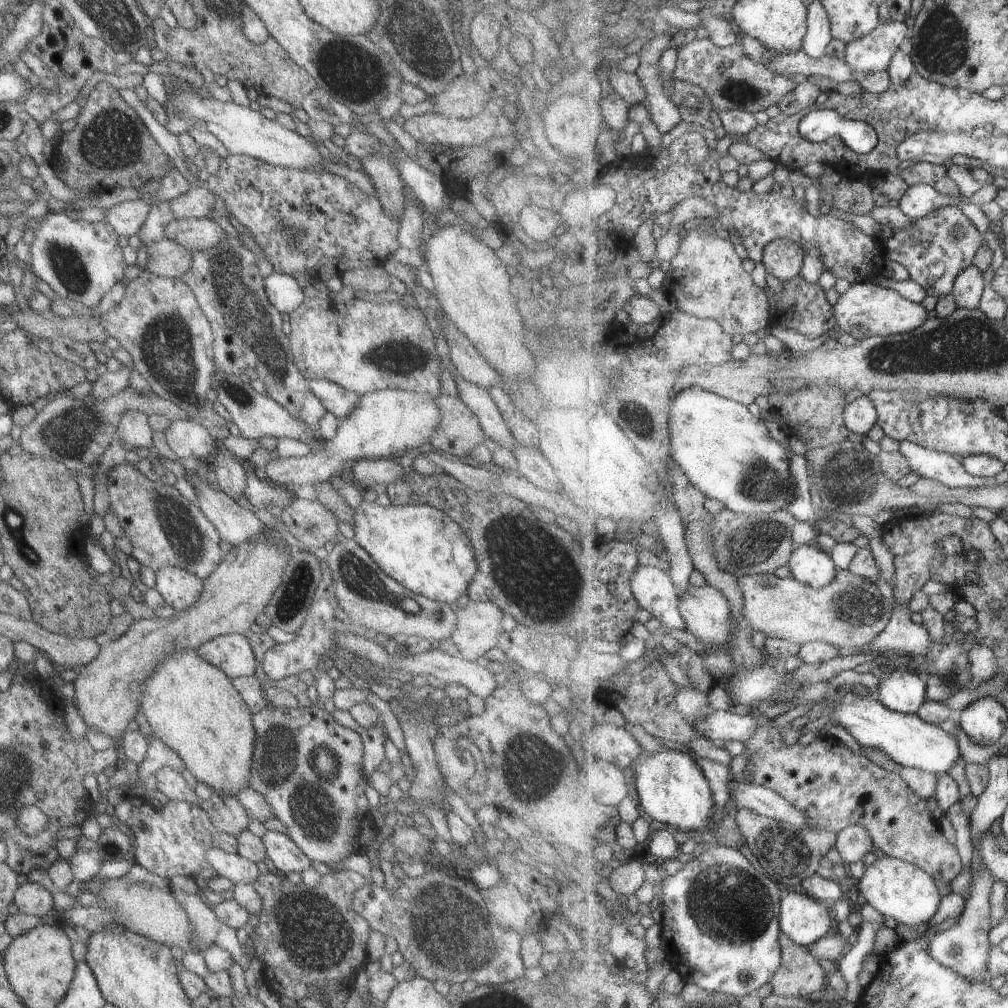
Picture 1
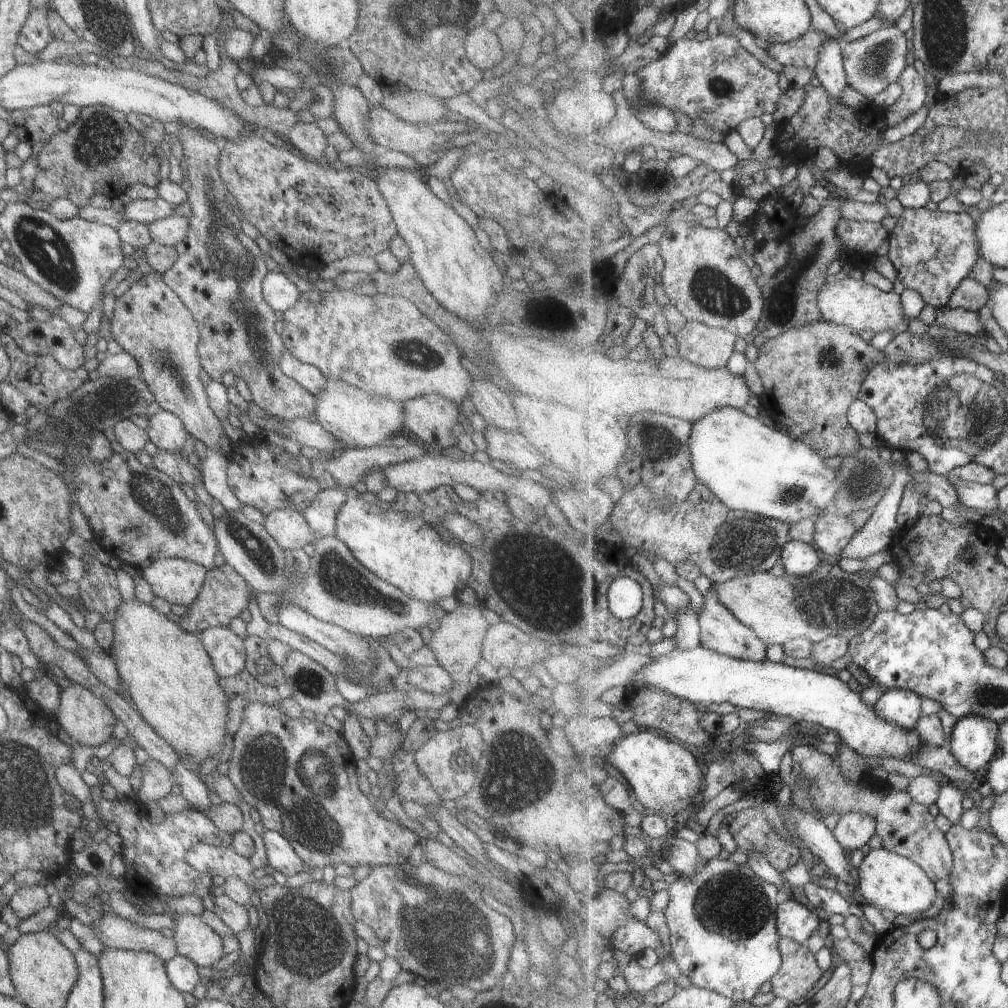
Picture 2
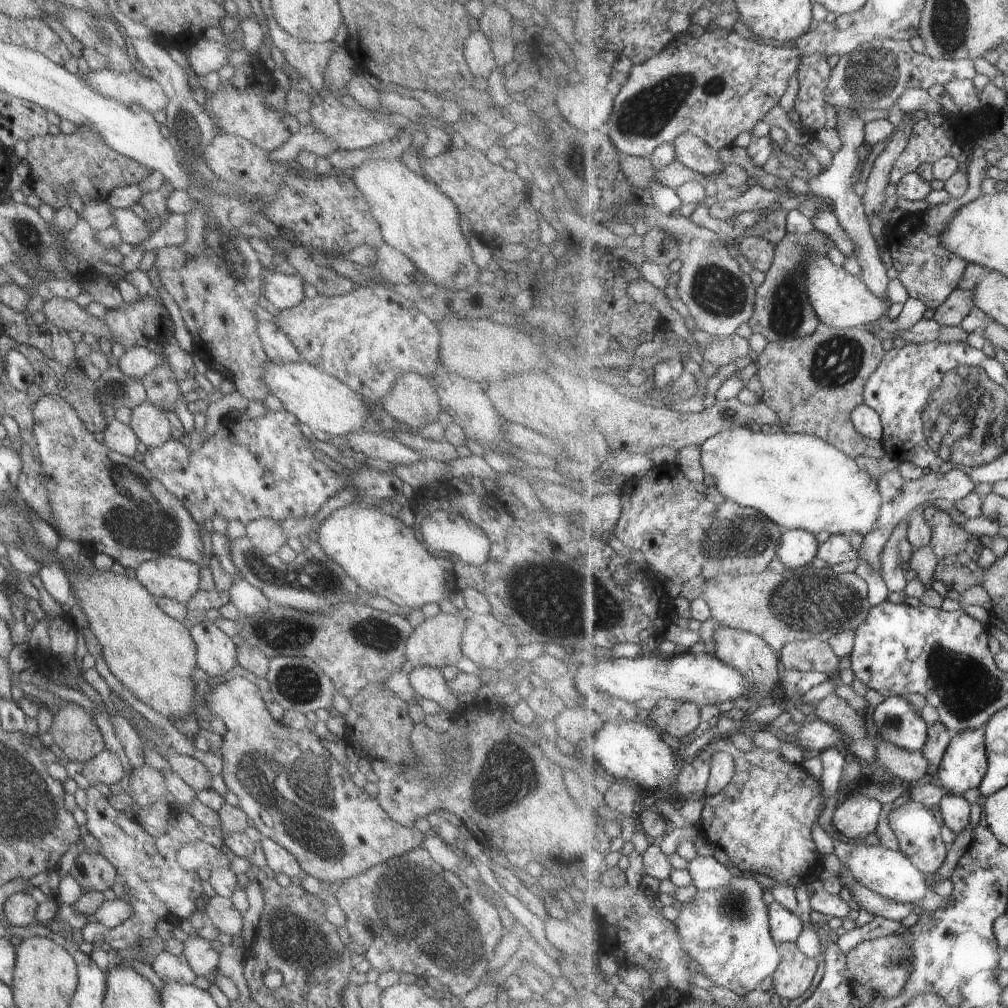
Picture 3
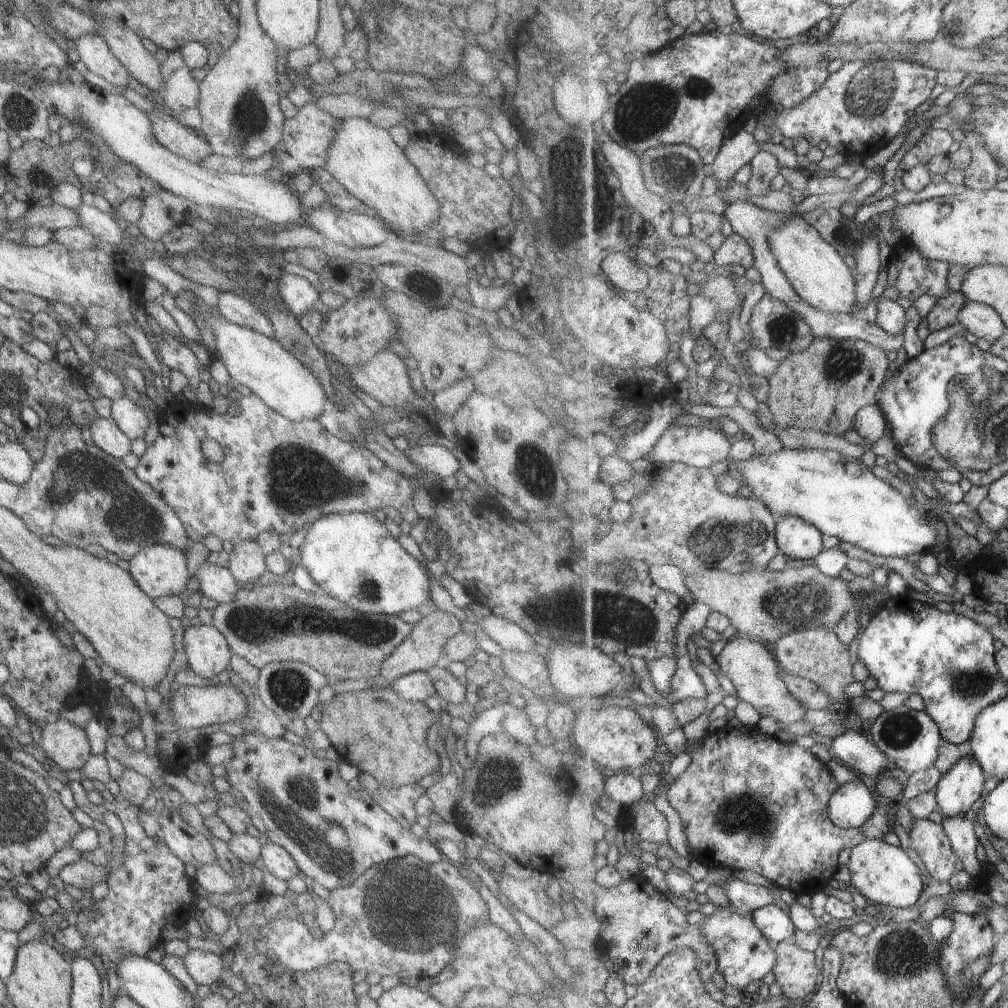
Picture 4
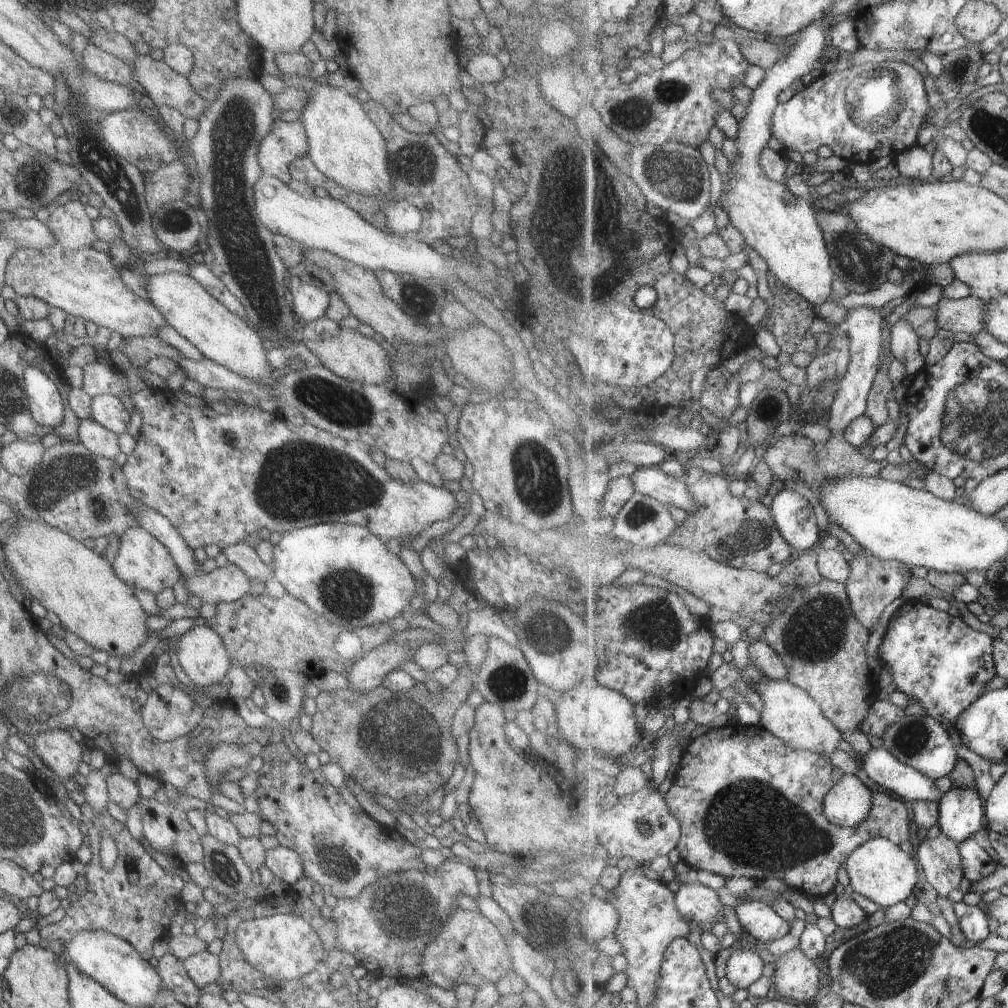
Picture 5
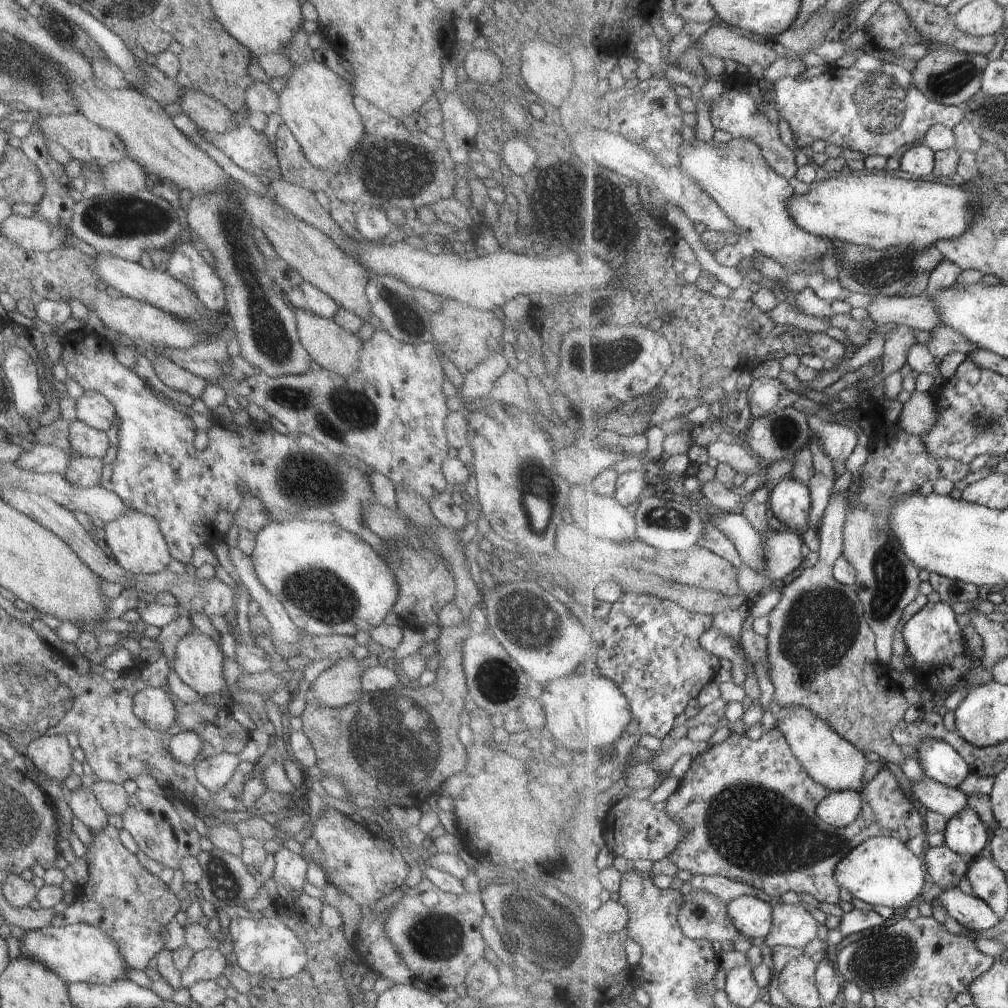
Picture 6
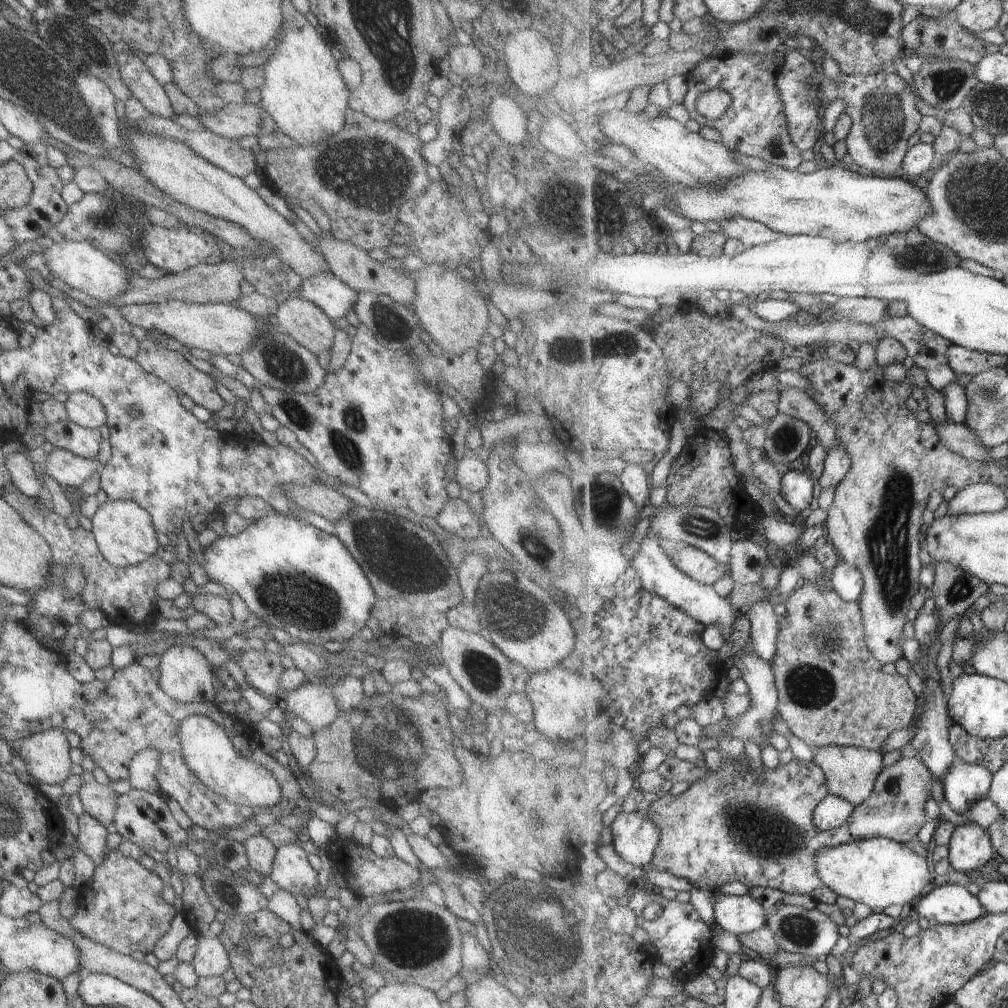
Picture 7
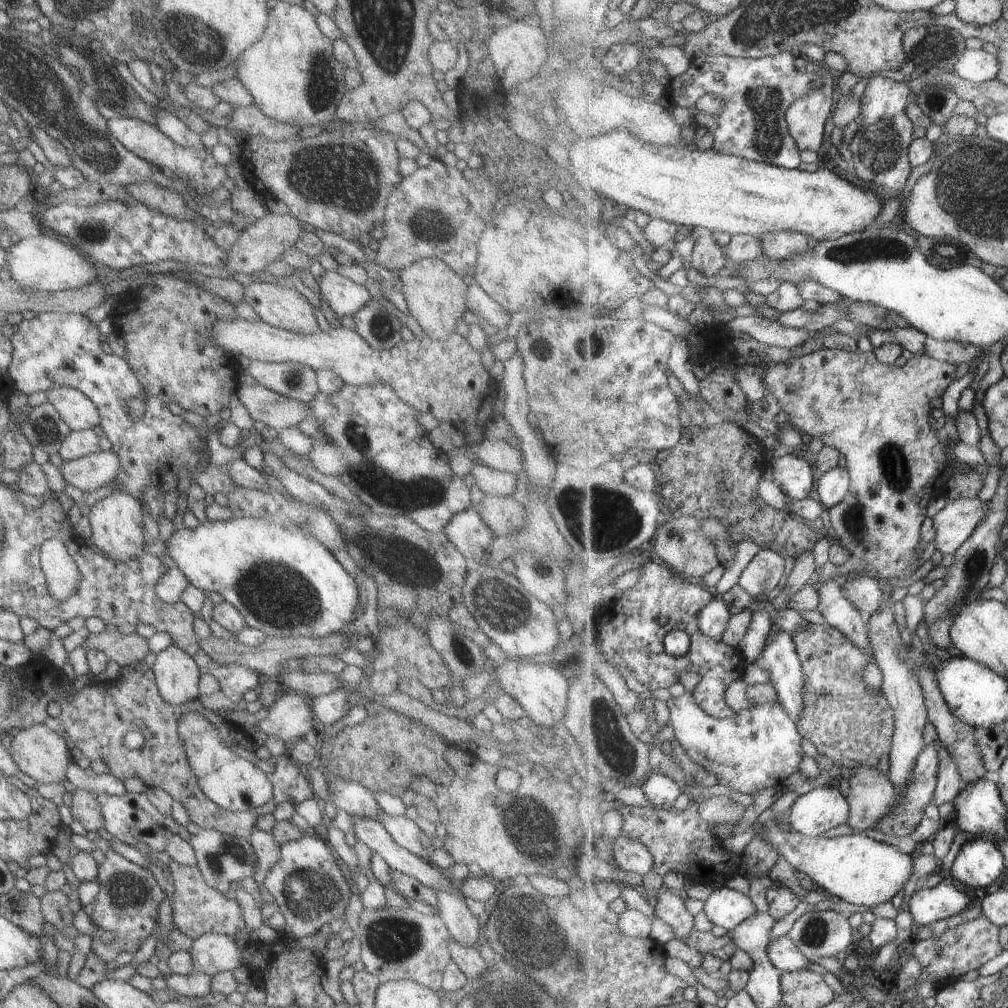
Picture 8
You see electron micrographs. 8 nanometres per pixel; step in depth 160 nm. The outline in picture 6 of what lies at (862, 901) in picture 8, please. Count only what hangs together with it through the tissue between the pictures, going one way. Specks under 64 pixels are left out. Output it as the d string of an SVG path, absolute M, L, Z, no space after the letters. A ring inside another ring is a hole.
M873 837L854 848L836 868L840 886L852 896L872 905L903 908L911 904L929 880L927 865L921 855L915 855L905 841L895 837Z

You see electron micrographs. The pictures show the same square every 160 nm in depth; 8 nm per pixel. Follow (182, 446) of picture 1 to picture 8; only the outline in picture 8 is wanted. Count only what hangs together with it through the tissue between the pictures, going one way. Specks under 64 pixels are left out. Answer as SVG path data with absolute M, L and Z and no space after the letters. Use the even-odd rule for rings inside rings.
M51 387L46 390L47 402L53 405L59 418L71 431L92 429L99 422L95 405L78 390Z

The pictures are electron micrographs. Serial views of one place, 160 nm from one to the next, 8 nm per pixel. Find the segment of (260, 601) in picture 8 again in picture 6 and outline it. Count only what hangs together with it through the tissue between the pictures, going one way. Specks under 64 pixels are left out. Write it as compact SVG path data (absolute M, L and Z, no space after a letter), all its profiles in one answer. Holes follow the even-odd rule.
M297 519L267 520L254 533L253 552L247 556L254 568L254 575L269 596L279 602L299 630L310 635L353 637L359 631L369 632L383 623L385 614L392 610L398 597L394 574L387 568L388 564L380 557L373 544L366 543L350 532L342 531L334 524Z

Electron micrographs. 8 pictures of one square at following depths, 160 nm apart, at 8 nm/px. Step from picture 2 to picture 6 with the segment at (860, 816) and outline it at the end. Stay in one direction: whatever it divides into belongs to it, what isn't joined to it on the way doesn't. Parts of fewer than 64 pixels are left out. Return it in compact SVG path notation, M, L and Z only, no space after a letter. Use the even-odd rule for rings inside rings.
M845 789L831 791L816 808L817 814L834 827L846 827L855 822L863 810L861 791Z

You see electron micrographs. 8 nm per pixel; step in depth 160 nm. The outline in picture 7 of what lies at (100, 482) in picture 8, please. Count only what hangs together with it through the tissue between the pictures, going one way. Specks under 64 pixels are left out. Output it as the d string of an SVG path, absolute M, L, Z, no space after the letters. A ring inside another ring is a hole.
M53 447L41 463L43 472L61 487L79 487L93 472L100 472L101 465L95 459L86 459Z

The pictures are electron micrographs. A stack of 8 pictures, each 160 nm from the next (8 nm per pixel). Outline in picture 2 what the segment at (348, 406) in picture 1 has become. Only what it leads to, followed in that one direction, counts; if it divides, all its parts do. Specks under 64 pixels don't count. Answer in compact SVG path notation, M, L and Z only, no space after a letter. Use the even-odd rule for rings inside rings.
M285 348L277 366L285 376L292 378L303 390L317 395L326 385L326 378L314 366L299 362Z

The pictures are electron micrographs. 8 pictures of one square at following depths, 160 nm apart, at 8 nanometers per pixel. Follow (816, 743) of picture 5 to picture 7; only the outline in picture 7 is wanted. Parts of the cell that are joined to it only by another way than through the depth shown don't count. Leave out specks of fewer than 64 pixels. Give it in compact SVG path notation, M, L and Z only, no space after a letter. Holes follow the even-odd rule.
M825 746L813 749L814 763L819 765L827 777L828 789L831 795L842 796L852 801L854 805L863 804L875 788L875 780L883 770L883 753L861 747L852 746Z

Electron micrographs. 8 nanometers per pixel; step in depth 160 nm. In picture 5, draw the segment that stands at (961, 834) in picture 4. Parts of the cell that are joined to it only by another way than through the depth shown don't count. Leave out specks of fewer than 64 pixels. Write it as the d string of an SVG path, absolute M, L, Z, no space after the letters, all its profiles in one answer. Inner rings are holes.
M971 836L964 843L959 843L959 850L961 850L961 857L963 858L964 876L971 884L983 882L999 868L999 864L991 859L987 850L983 850L979 846L975 836Z

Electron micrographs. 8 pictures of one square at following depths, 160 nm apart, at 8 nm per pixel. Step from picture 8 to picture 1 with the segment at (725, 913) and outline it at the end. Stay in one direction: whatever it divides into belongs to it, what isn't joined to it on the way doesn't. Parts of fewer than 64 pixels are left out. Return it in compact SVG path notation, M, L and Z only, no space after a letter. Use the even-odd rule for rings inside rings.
M790 892L780 906L780 930L797 944L814 945L831 933L835 924L831 908L807 893Z

